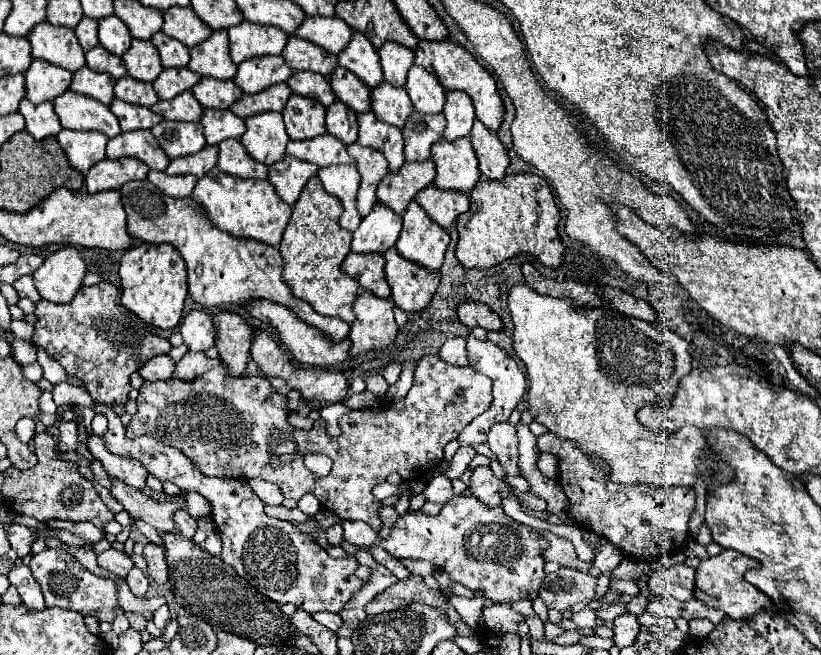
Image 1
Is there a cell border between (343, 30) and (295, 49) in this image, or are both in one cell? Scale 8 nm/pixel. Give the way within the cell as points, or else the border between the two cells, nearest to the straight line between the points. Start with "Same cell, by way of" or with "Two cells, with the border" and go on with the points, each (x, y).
Two cells, with the border (293, 35), (296, 35), (298, 38), (314, 42), (314, 44), (321, 46), (322, 48), (324, 48), (324, 50), (327, 50), (329, 53), (337, 55)

